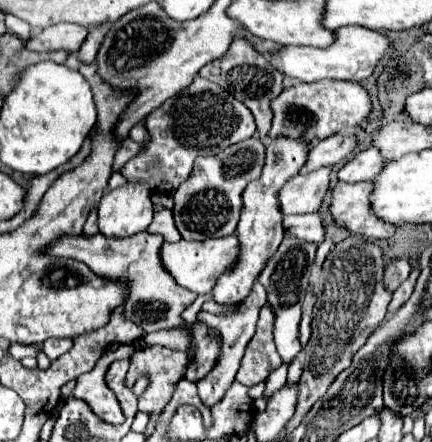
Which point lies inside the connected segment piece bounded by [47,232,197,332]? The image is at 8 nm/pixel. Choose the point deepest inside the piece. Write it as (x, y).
(155, 301)

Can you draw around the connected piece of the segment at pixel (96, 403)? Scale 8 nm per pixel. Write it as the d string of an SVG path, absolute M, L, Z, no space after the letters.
M134 343L121 344L116 351L107 350L91 372L77 378L75 390L71 396L85 400L89 404L89 408L93 408L93 412L101 420L111 422L111 424L123 424L125 414L121 412L121 406L119 406L115 394L107 388L103 378L105 378L105 372L113 360L130 359L133 352L139 348L141 348L140 345Z

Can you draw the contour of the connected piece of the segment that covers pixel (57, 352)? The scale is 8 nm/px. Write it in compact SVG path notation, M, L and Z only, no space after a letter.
M50 338L43 343L44 353L50 360L56 360L69 350L73 346L73 341L69 338L59 339Z

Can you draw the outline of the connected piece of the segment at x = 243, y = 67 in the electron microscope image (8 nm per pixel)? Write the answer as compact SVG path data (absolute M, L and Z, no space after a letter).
M235 38L231 48L227 50L225 56L213 60L211 64L203 66L199 76L219 84L221 88L225 88L227 92L231 92L239 102L243 102L253 118L255 118L255 124L257 124L257 134L259 134L259 140L267 140L269 138L269 128L271 128L271 120L273 120L273 112L271 112L271 102L283 92L283 74L279 70L275 70L269 60L259 54L245 38Z

